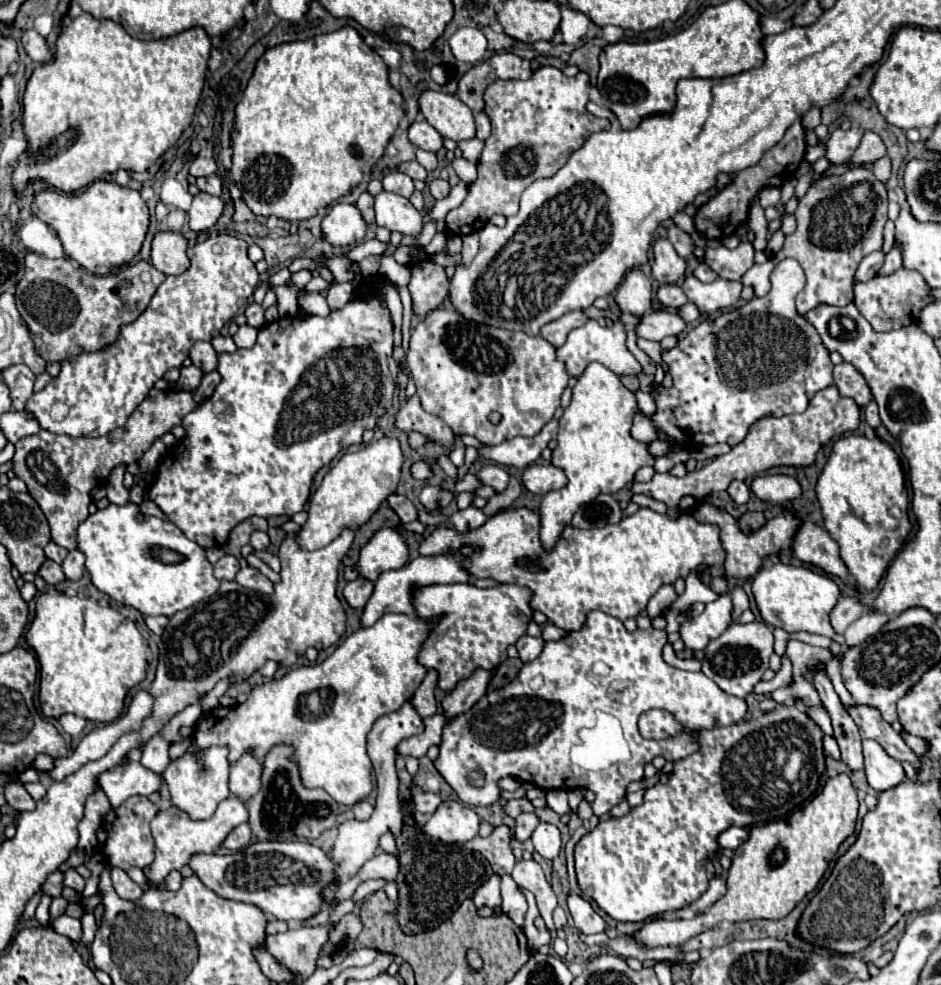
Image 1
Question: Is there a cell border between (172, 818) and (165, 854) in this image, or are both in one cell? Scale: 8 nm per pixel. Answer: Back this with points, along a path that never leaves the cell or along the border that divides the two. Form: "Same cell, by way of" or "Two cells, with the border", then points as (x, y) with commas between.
Same cell, by way of (168, 844)

